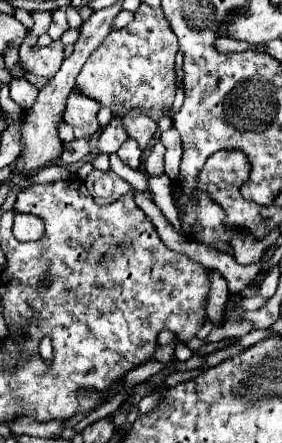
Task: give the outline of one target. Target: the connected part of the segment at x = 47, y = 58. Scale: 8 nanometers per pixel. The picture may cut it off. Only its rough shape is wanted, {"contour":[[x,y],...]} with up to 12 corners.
{"contour":[[60,40],[34,50],[20,46],[20,64],[32,74],[52,78],[60,70]]}

